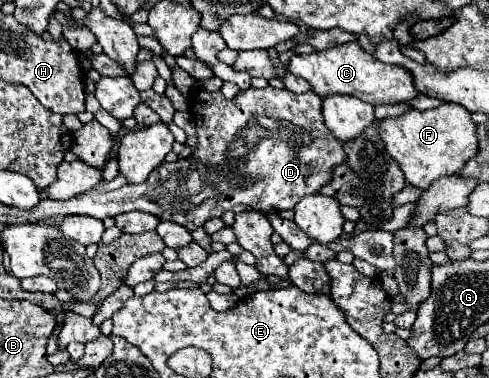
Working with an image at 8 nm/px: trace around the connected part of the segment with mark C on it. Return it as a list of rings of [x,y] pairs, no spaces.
[[[357,42],[331,46],[311,54],[295,54],[289,62],[289,72],[305,78],[311,84],[313,92],[321,98],[333,94],[349,94],[369,104],[397,104],[417,96],[411,72],[401,66],[391,66],[375,60],[369,52],[363,52]]]

